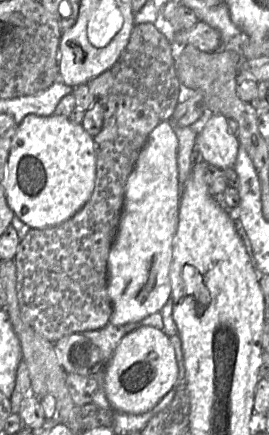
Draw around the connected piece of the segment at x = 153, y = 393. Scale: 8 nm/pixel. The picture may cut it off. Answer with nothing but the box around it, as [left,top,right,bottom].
[105,326,179,415]

